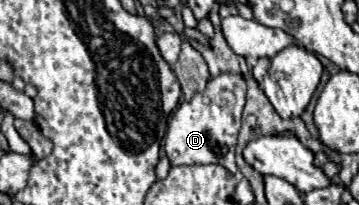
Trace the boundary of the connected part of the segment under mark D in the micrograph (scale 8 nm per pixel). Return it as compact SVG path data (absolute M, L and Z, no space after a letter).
M218 75L210 79L202 93L196 93L192 101L184 101L168 119L168 131L164 137L164 151L170 159L170 167L178 165L206 165L218 163L230 173L238 173L234 161L234 149L240 131L240 113L246 101L246 87L240 75Z

